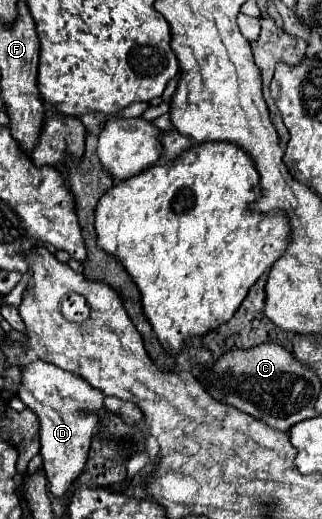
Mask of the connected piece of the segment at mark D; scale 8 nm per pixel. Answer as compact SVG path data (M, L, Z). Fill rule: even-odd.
M34 361L22 367L22 381L18 387L18 399L38 415L40 421L40 455L44 459L44 473L50 491L62 497L72 481L82 473L94 429L98 425L96 413L104 409L104 393L88 385L82 377L68 371L60 371L52 363Z

